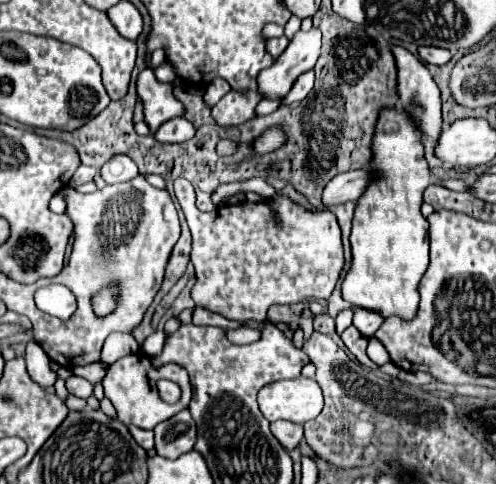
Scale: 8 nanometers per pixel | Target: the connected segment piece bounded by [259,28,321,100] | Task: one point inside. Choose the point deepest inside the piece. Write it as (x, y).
(300, 57)

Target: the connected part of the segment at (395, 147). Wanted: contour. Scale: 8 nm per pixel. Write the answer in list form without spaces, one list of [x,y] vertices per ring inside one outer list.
[[[387,108],[379,114],[379,122],[373,136],[373,162],[371,162],[371,168],[379,174],[379,178],[369,184],[365,194],[357,200],[357,208],[355,208],[353,230],[351,230],[353,260],[341,284],[341,294],[343,294],[343,300],[347,300],[351,306],[373,310],[383,318],[399,316],[401,320],[413,320],[419,308],[417,286],[429,266],[429,223],[420,210],[424,190],[429,186],[429,168],[423,158],[423,152],[417,152],[417,150],[423,150],[421,140],[423,140],[421,132],[415,128],[413,120],[403,112]]]

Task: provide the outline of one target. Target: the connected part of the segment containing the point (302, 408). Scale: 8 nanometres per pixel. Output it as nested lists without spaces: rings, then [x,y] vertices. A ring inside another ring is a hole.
[[[299,376],[259,390],[259,408],[269,422],[287,420],[304,425],[315,419],[323,406],[322,390],[311,378]]]

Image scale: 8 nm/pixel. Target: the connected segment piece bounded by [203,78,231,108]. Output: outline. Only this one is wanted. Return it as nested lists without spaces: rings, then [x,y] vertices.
[[[215,78],[209,86],[207,86],[207,92],[205,92],[205,104],[209,106],[209,108],[213,108],[215,106],[215,102],[219,100],[219,98],[223,98],[227,92],[231,91],[231,86],[223,80],[223,78]]]

